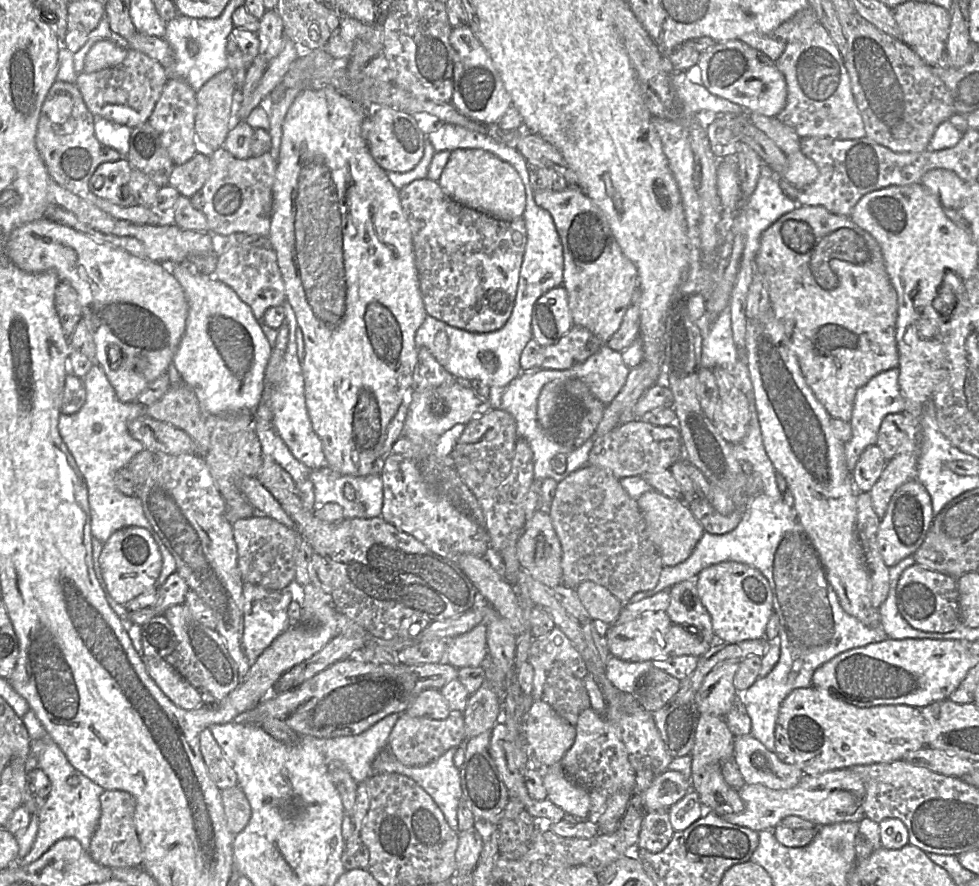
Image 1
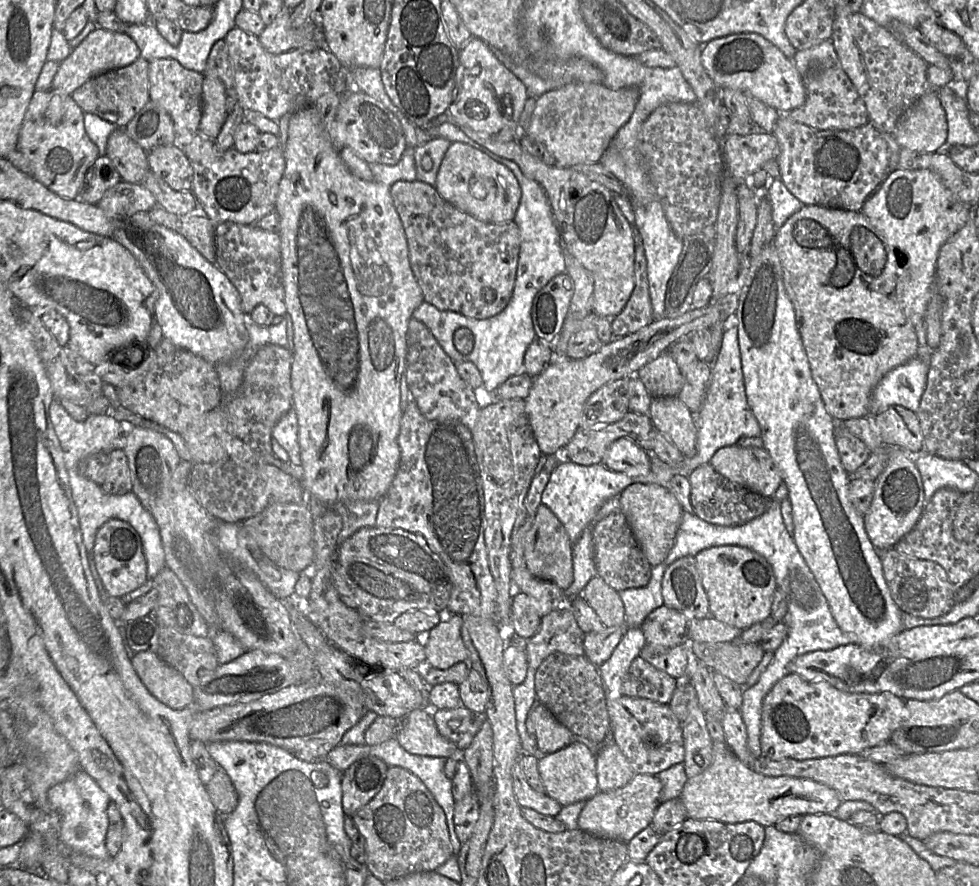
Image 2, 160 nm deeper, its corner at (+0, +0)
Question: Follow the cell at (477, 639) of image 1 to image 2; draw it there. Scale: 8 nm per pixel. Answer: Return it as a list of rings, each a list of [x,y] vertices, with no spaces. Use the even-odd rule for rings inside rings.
[[[453,614],[440,622],[423,638],[426,664],[447,669],[458,662],[468,662],[468,651],[461,637],[463,619]]]

